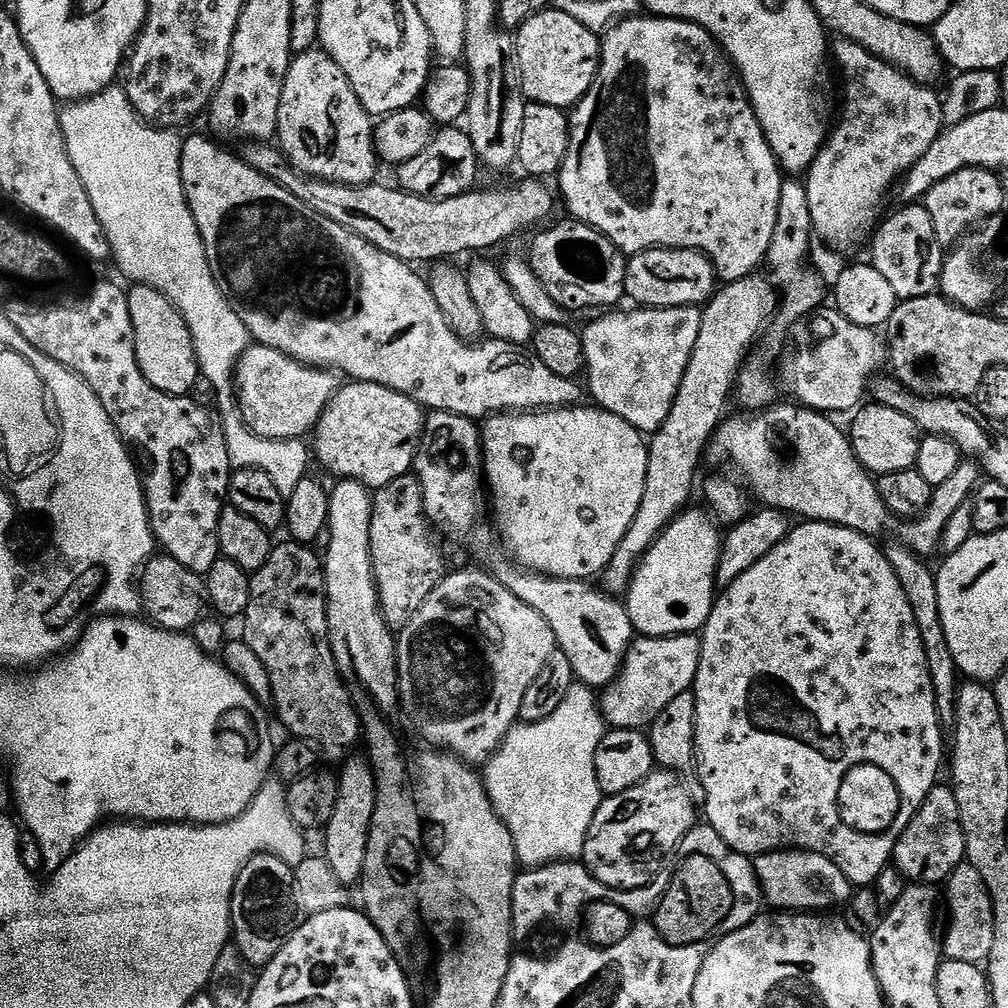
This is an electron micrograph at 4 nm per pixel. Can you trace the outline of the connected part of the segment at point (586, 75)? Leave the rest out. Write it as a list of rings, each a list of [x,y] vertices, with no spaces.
[[[545,10],[534,14],[522,27],[515,29],[516,67],[520,77],[521,89],[533,104],[545,104],[555,108],[571,109],[590,90],[600,65],[601,37],[595,32],[586,30],[582,22],[570,18],[555,10]]]

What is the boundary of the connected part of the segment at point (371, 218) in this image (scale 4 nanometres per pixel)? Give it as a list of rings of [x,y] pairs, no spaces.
[[[248,142],[243,148],[242,159],[245,163],[261,172],[263,176],[276,181],[290,194],[297,196],[307,208],[330,218],[330,222],[336,222],[338,226],[358,234],[378,250],[399,260],[405,260],[413,266],[420,266],[419,264],[424,264],[427,260],[440,262],[445,258],[456,258],[452,256],[460,256],[463,252],[484,252],[487,248],[496,248],[503,240],[534,227],[548,212],[548,196],[540,185],[543,183],[536,178],[525,179],[525,184],[520,184],[517,188],[488,188],[485,192],[473,190],[454,198],[429,200],[427,196],[411,196],[396,186],[387,188],[386,185],[380,184],[381,182],[359,184],[350,188],[346,184],[332,184],[329,180],[309,178],[298,174],[295,168],[286,163],[286,157],[279,147],[268,142]]]

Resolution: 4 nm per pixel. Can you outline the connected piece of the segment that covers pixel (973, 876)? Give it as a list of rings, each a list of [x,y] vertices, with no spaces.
[[[970,863],[960,864],[946,881],[948,888],[948,929],[942,932],[942,952],[947,959],[958,962],[970,962],[971,964],[983,965],[990,954],[990,945],[994,942],[994,914],[992,913],[992,903],[990,894],[986,894],[986,886],[982,882],[982,877],[978,870]]]

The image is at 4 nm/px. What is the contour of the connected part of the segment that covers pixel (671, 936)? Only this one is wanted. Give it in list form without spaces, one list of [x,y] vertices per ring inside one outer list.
[[[700,852],[687,853],[683,858],[656,910],[654,921],[656,931],[670,945],[703,943],[732,906],[729,882],[717,859]]]

